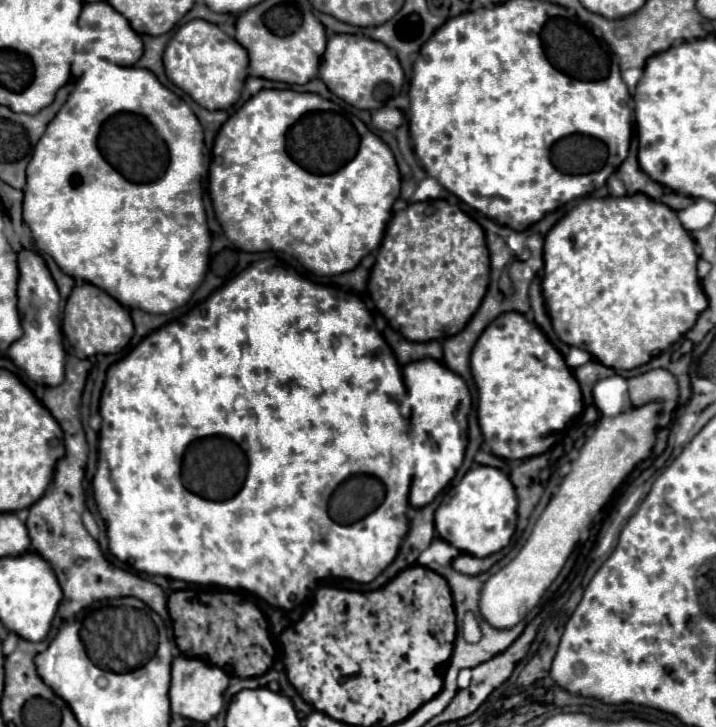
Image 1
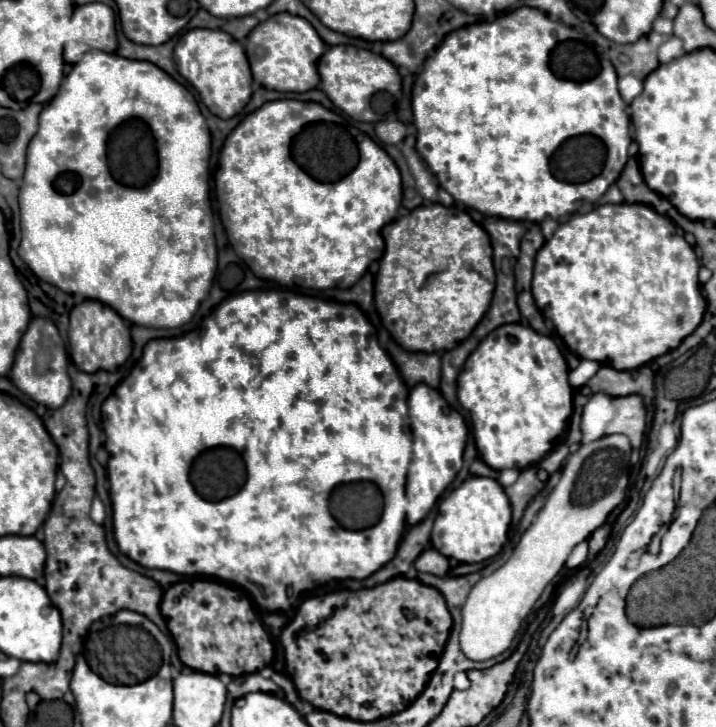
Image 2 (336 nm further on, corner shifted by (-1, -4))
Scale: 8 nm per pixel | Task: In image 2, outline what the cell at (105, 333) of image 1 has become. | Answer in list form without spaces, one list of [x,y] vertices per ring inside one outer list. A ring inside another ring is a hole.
[[[86,299],[70,311],[68,353],[80,371],[86,371],[86,373],[94,373],[100,369],[116,371],[132,353],[130,329],[112,307],[100,301]]]

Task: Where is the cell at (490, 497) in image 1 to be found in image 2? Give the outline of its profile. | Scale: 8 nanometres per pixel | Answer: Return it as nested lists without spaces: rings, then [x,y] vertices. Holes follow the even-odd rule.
[[[468,477],[438,505],[438,517],[432,529],[432,547],[460,563],[486,561],[502,551],[508,539],[510,519],[512,509],[502,485],[488,477]]]

